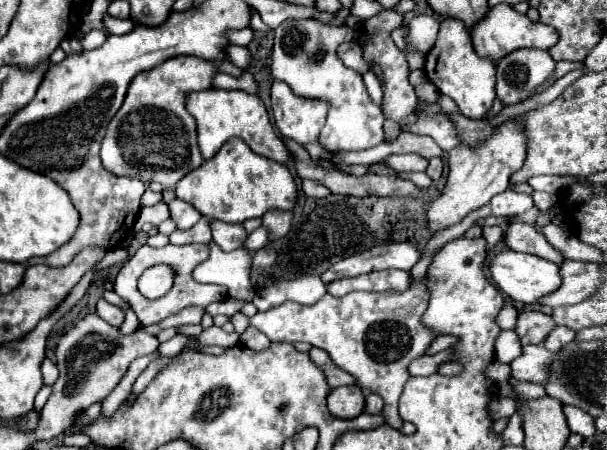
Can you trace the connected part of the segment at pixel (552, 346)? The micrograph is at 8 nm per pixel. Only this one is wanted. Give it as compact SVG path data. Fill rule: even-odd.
M556 326L554 330L552 330L552 334L546 338L546 342L544 342L544 346L552 352L552 350L558 350L558 346L560 344L564 344L564 342L572 342L574 340L574 336L576 336L576 332L574 330L568 330L568 328L560 328L560 326Z

